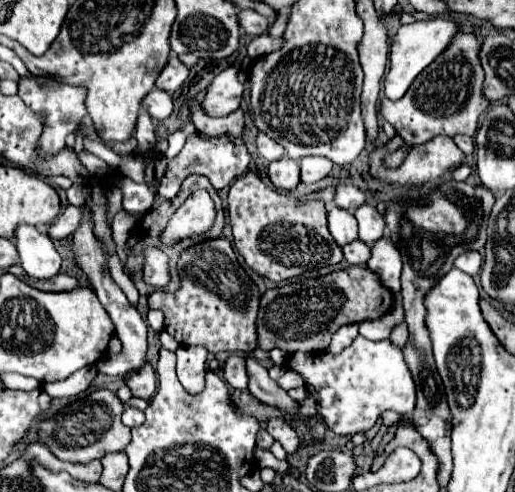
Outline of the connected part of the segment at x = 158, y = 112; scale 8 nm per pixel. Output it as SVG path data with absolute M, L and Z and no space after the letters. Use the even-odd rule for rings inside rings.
M153 87L153 89L145 95L145 99L141 101L141 107L143 107L153 119L163 121L163 119L167 119L167 117L171 115L171 111L173 111L173 101L171 101L171 95L169 95L169 93L165 93L163 89Z

